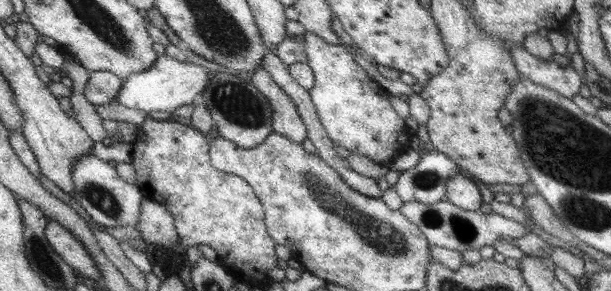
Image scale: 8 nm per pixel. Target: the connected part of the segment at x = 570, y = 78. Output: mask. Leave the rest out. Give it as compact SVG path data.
M514 47L509 50L521 76L529 76L535 84L554 89L563 96L573 98L579 94L583 79L578 75L572 62L562 67L553 59L535 59L524 47Z

